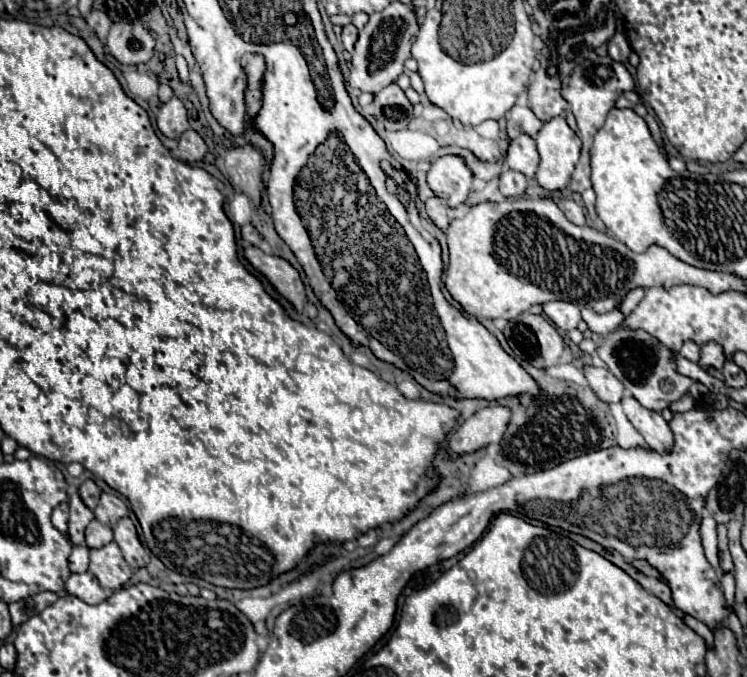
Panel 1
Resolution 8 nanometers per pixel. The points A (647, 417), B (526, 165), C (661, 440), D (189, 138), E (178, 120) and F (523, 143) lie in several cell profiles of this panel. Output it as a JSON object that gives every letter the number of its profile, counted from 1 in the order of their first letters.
{"A":1,"B":2,"C":1,"D":3,"E":4,"F":2}

